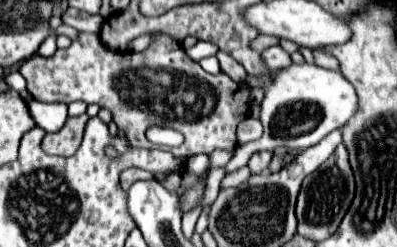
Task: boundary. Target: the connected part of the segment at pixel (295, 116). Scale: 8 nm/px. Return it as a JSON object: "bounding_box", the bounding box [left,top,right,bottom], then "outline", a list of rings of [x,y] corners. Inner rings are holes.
{"bounding_box":[225,64,357,172],"outline":[[[291,64],[285,70],[277,70],[265,98],[261,102],[259,120],[265,126],[263,136],[257,142],[239,144],[235,148],[233,160],[225,166],[225,172],[235,172],[243,168],[253,152],[259,150],[305,150],[321,142],[329,132],[341,128],[357,110],[355,88],[341,76],[339,70],[319,68],[315,64]],[[301,102],[301,104],[299,104]]]}

